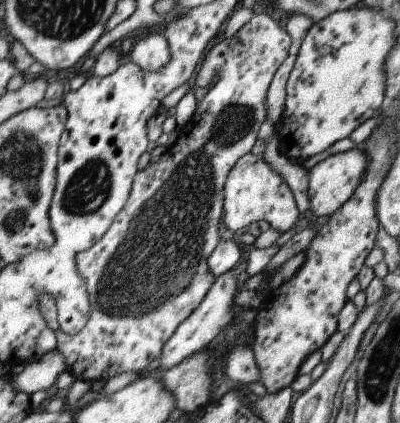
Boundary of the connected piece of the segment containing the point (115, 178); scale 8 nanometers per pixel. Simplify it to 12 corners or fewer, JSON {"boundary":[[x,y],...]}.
{"boundary":[[123,60],[64,95],[50,252],[122,209],[159,101]]}

